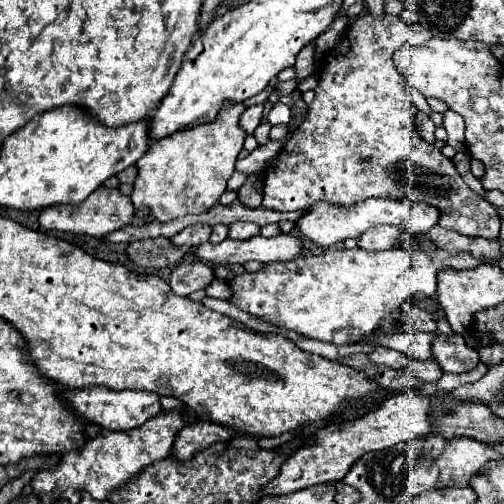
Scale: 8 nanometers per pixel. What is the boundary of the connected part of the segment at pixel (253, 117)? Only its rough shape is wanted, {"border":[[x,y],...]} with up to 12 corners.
{"border":[[263,105],[247,107],[239,127],[253,135],[263,119]]}

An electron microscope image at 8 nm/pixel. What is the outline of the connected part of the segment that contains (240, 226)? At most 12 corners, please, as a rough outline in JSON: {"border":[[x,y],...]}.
{"border":[[237,221],[229,227],[231,239],[261,235],[255,223]]}

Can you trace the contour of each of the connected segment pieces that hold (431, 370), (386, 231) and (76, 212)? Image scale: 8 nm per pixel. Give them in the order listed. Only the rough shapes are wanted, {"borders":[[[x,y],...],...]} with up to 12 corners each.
{"borders":[[[435,359],[411,361],[407,373],[425,383],[443,375]],[[379,225],[359,237],[367,251],[395,249],[403,237],[397,225]],[[99,187],[79,209],[43,209],[47,231],[103,235],[131,223],[119,189]]]}

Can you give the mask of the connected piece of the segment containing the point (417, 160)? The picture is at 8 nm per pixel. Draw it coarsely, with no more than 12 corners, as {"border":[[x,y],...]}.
{"border":[[359,17],[263,209],[399,195],[495,239],[501,219],[423,141],[393,51],[431,33]]}

